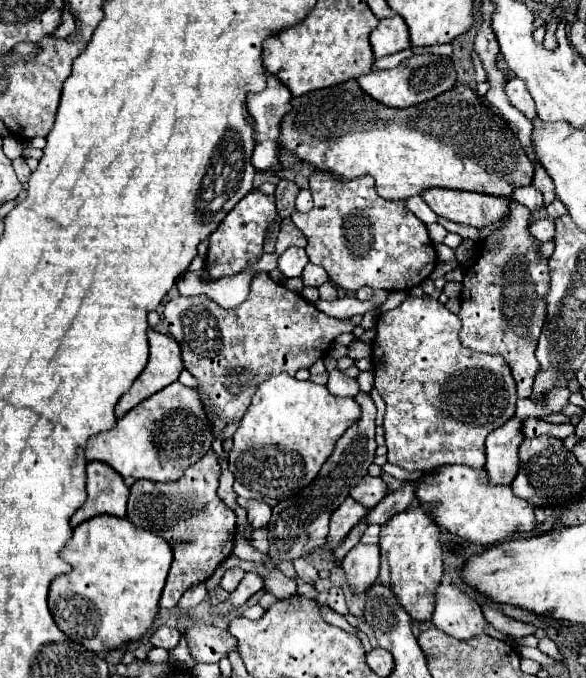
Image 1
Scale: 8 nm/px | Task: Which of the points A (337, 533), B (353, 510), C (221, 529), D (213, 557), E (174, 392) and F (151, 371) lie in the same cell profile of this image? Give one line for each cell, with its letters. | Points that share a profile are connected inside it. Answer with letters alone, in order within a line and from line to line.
A B
C D
E
F

